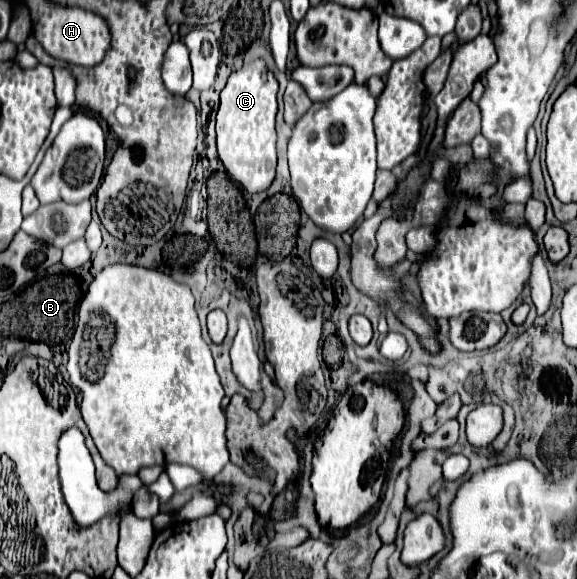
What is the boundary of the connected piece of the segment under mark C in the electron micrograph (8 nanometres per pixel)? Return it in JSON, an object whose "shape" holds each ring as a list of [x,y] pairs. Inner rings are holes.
{"shape":[[[253,60],[229,76],[217,110],[217,152],[227,174],[251,194],[267,190],[275,178],[275,114],[277,80],[263,60]]]}

